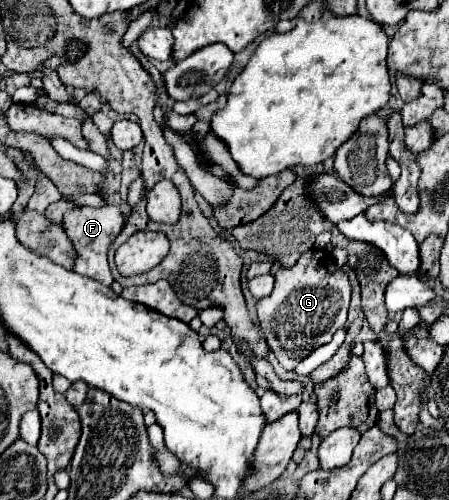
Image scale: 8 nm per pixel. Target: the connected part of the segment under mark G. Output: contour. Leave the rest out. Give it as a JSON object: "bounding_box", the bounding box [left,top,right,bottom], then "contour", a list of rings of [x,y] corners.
{"bounding_box":[257,248,351,370],"contour":[[[311,248],[295,266],[275,272],[275,288],[257,302],[259,324],[269,348],[285,370],[293,370],[315,348],[327,344],[335,330],[347,322],[351,284],[347,274],[335,264],[329,250]]]}

